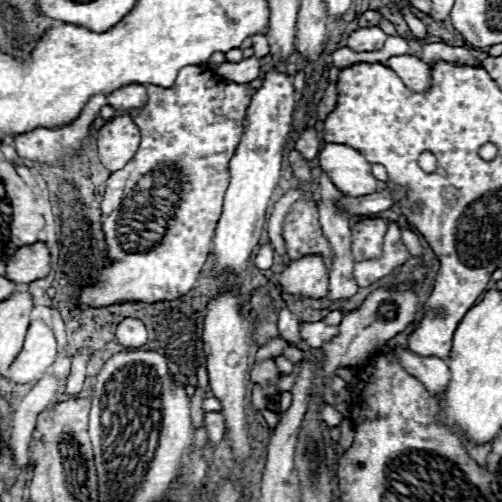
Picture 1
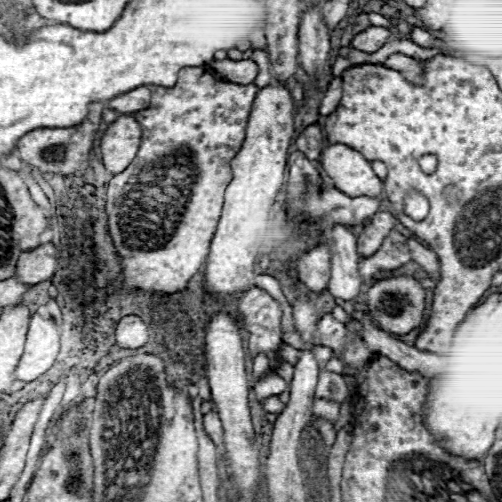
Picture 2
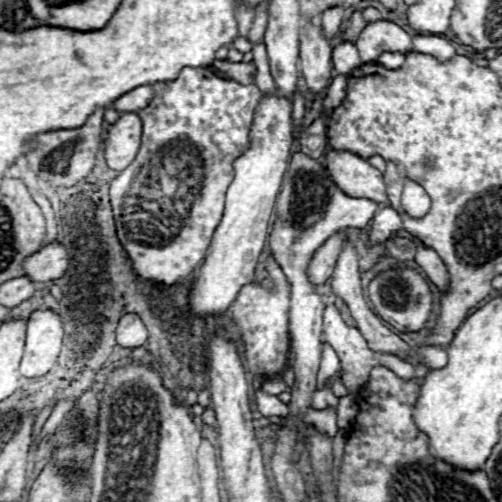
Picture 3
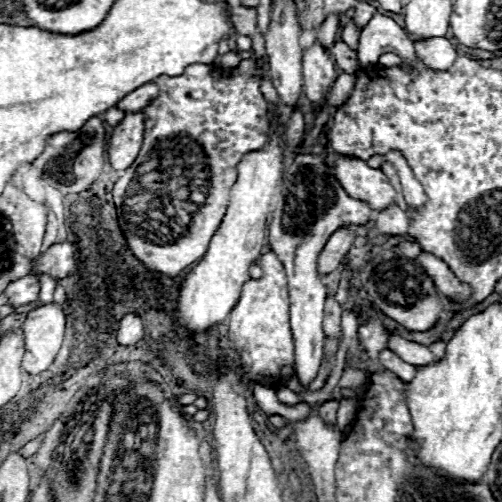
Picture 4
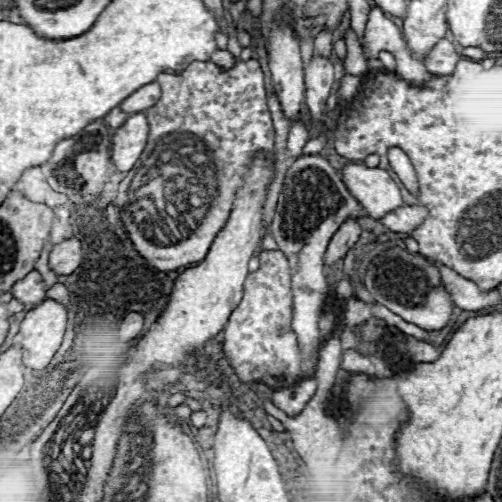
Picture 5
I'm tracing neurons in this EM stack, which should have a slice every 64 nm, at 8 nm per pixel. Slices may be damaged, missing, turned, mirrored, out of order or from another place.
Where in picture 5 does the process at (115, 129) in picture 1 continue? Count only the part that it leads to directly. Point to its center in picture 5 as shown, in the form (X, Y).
(131, 139)

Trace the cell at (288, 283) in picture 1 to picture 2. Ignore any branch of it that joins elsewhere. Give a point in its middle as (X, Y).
(314, 271)

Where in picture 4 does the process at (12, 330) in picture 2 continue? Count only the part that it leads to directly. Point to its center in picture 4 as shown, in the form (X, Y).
(0, 379)

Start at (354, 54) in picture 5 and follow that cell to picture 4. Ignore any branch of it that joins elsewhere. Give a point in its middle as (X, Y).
(351, 34)

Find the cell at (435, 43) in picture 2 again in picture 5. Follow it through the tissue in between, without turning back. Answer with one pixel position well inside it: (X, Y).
(441, 61)

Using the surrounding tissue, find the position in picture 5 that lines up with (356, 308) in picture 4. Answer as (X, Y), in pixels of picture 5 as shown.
(356, 308)

